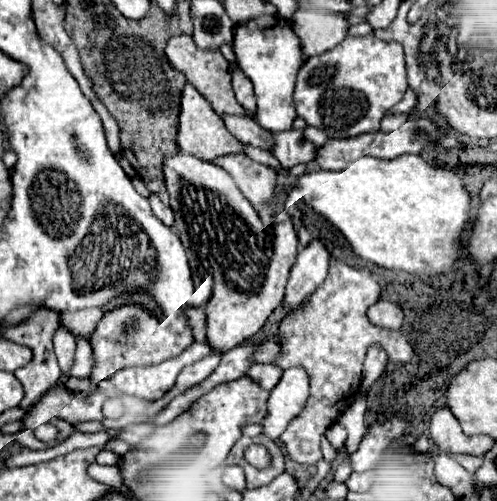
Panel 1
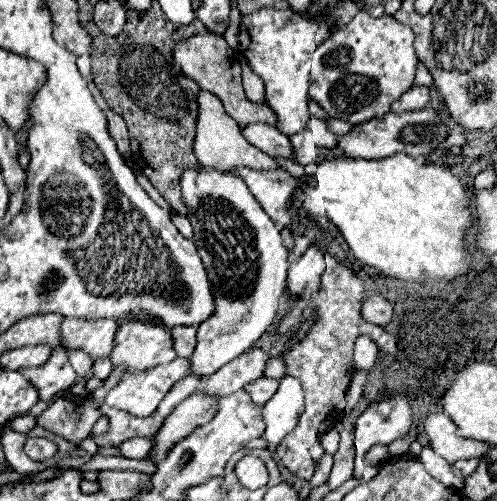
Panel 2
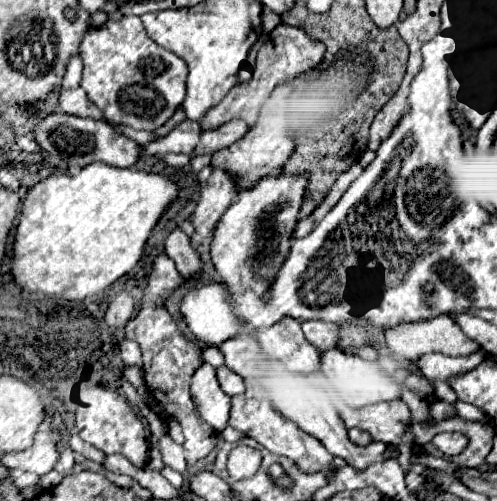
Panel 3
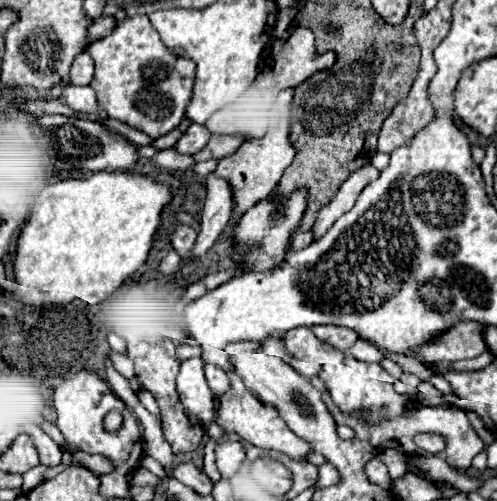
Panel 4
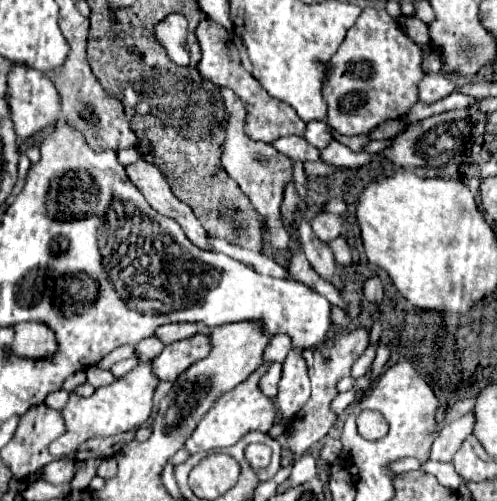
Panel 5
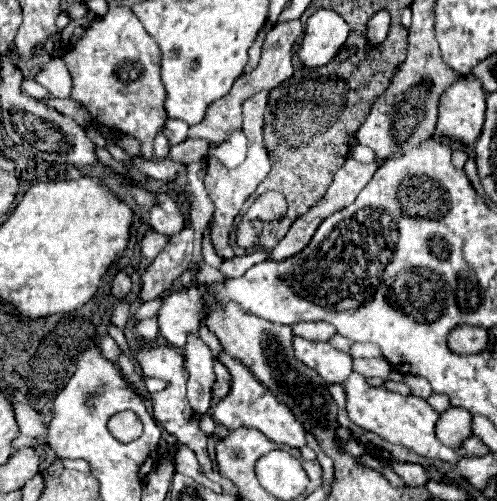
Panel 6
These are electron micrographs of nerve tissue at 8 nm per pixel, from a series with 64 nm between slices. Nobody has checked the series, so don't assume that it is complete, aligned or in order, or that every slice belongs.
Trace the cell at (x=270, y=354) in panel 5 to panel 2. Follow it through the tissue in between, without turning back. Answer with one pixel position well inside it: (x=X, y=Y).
(x=252, y=365)

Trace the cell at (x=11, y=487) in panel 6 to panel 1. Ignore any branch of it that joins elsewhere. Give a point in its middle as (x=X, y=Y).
(x=446, y=431)

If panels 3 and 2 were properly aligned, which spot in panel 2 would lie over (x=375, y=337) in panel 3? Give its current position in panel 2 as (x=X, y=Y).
(x=122, y=345)

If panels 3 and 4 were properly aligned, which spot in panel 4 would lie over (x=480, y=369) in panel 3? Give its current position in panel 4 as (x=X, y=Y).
(x=491, y=372)

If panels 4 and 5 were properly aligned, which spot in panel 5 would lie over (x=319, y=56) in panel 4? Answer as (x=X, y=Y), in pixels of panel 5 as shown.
(x=188, y=53)

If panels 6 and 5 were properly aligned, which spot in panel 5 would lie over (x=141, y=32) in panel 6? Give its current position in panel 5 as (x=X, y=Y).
(x=355, y=32)

